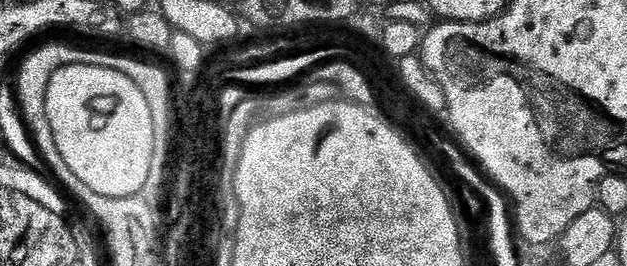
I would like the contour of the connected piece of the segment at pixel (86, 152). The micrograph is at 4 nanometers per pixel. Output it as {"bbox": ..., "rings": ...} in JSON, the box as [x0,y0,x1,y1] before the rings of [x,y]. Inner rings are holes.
{"bbox":[46,63,154,199],"rings":[[[96,63],[62,67],[48,85],[46,112],[56,149],[60,149],[60,157],[64,157],[64,165],[68,165],[68,169],[72,169],[72,173],[76,173],[76,177],[92,189],[92,193],[113,199],[129,199],[145,188],[154,149],[152,112],[148,110],[148,101],[144,101],[144,93],[140,93],[140,89],[136,89],[134,82],[124,77],[124,73],[104,69]]]}

